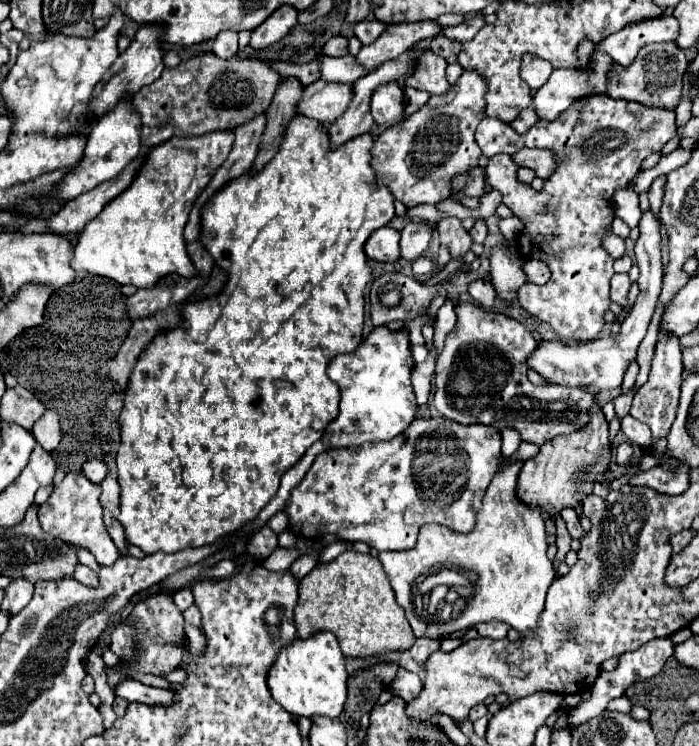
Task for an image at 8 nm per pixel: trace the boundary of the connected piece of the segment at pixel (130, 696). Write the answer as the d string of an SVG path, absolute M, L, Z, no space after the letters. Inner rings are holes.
M127 679L123 683L117 683L113 687L113 693L117 697L123 697L127 701L137 701L137 703L161 703L167 705L173 699L173 693L167 689L155 689L155 687L147 687L135 679Z

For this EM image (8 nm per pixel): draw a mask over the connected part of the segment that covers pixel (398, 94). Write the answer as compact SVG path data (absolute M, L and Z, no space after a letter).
M383 83L375 89L371 97L371 115L375 123L399 123L405 119L403 115L403 89L397 83Z

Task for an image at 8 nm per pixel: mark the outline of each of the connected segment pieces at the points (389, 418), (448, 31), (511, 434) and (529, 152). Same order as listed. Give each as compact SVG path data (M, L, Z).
M375 327L355 353L335 357L327 373L341 389L341 405L337 419L327 425L323 441L335 449L349 449L365 441L389 441L403 433L417 411L411 371L413 357L409 333L389 331L387 327Z
M475 15L471 19L467 19L465 23L457 25L457 27L445 27L443 29L443 35L447 35L447 39L455 39L459 43L467 43L469 39L475 37L475 33L483 27L483 17L481 15Z
M503 429L503 431L501 431L501 439L503 439L503 449L501 449L501 455L511 457L511 455L517 451L519 443L521 443L519 433L517 433L515 429Z
M519 149L511 155L511 159L515 159L517 167L527 167L541 179L547 179L555 171L553 153L547 149Z

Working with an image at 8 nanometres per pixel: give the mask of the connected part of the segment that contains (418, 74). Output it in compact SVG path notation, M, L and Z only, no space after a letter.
M425 49L419 55L419 67L415 67L417 71L405 79L405 85L423 89L431 95L443 95L449 89L449 83L445 79L445 67L447 67L447 61L443 57Z

